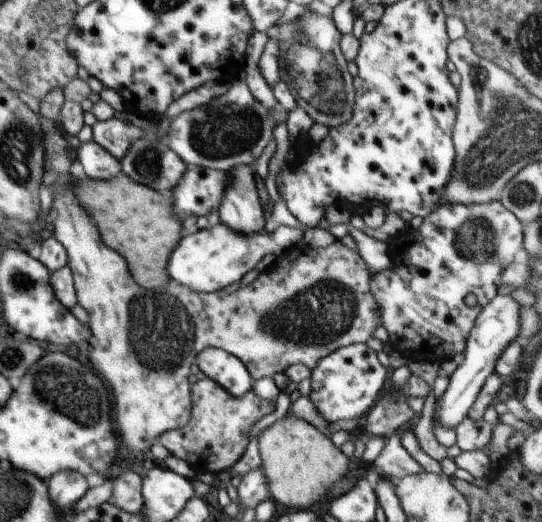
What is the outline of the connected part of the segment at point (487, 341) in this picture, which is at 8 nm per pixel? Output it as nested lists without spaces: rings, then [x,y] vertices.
[[[497,295],[482,308],[475,319],[463,351],[463,362],[449,377],[449,387],[441,395],[441,399],[436,401],[434,419],[437,419],[444,428],[455,429],[468,417],[469,409],[475,403],[487,378],[495,373],[496,362],[502,352],[519,334],[520,307],[511,295]]]

